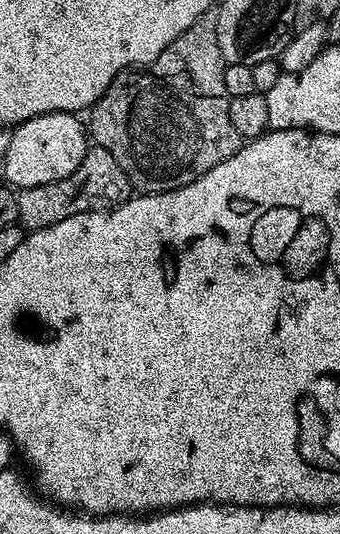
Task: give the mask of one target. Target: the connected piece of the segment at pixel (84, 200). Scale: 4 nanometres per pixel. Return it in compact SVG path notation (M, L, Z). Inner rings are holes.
M98 145L92 146L87 155L61 181L53 181L49 185L24 187L17 195L17 209L19 210L18 224L24 232L40 231L49 225L57 225L57 221L65 221L65 217L73 217L77 213L91 211L112 211L132 198L133 188L131 177L113 161L113 153L109 153Z

